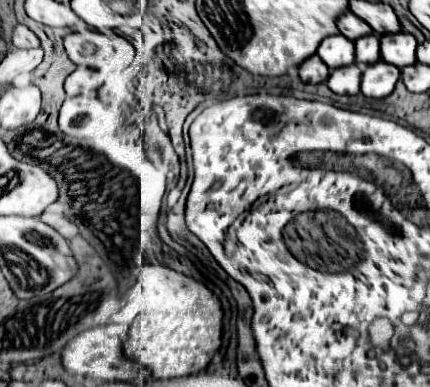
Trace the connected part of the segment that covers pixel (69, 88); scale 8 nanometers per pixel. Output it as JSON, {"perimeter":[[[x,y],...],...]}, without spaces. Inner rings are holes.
{"perimeter":[[[76,67],[76,71],[66,79],[64,83],[64,91],[68,97],[86,93],[86,91],[96,91],[102,85],[102,77],[98,71],[94,69],[86,69],[86,67]]]}

